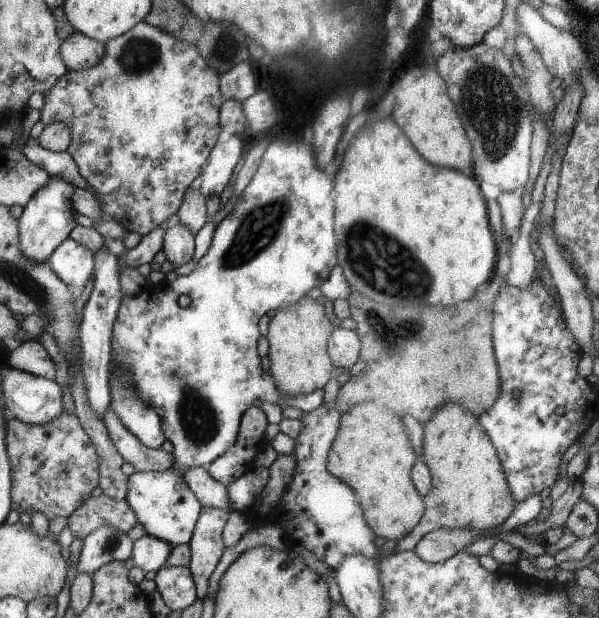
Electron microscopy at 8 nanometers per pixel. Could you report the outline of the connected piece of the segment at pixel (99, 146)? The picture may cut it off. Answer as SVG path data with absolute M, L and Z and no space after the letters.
M139 21L131 27L131 30L111 38L104 44L103 56L95 66L85 70L67 71L51 88L48 88L47 94L42 96L43 106L40 109L39 121L43 126L47 126L51 122L61 122L68 127L71 142L69 142L69 148L66 151L77 165L79 174L95 191L95 200L101 208L101 214L106 218L114 219L121 226L126 227L128 231L135 231L142 237L149 230L157 228L161 222L176 214L186 189L192 183L197 183L197 176L206 163L209 151L218 140L220 131L218 112L223 100L221 92L219 92L219 77L220 75L211 66L207 66L207 62L199 56L195 46L175 38L175 34L167 34L167 30L159 30L157 26L149 26L149 24Z

